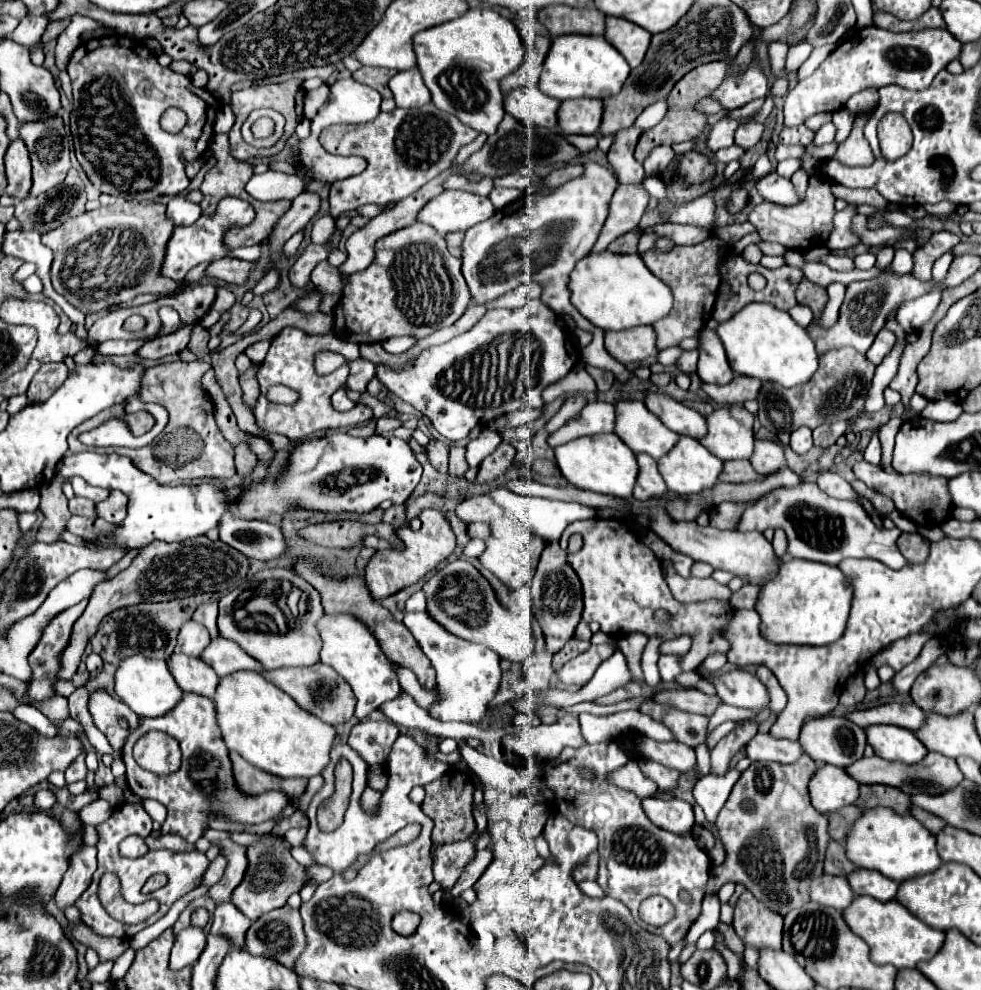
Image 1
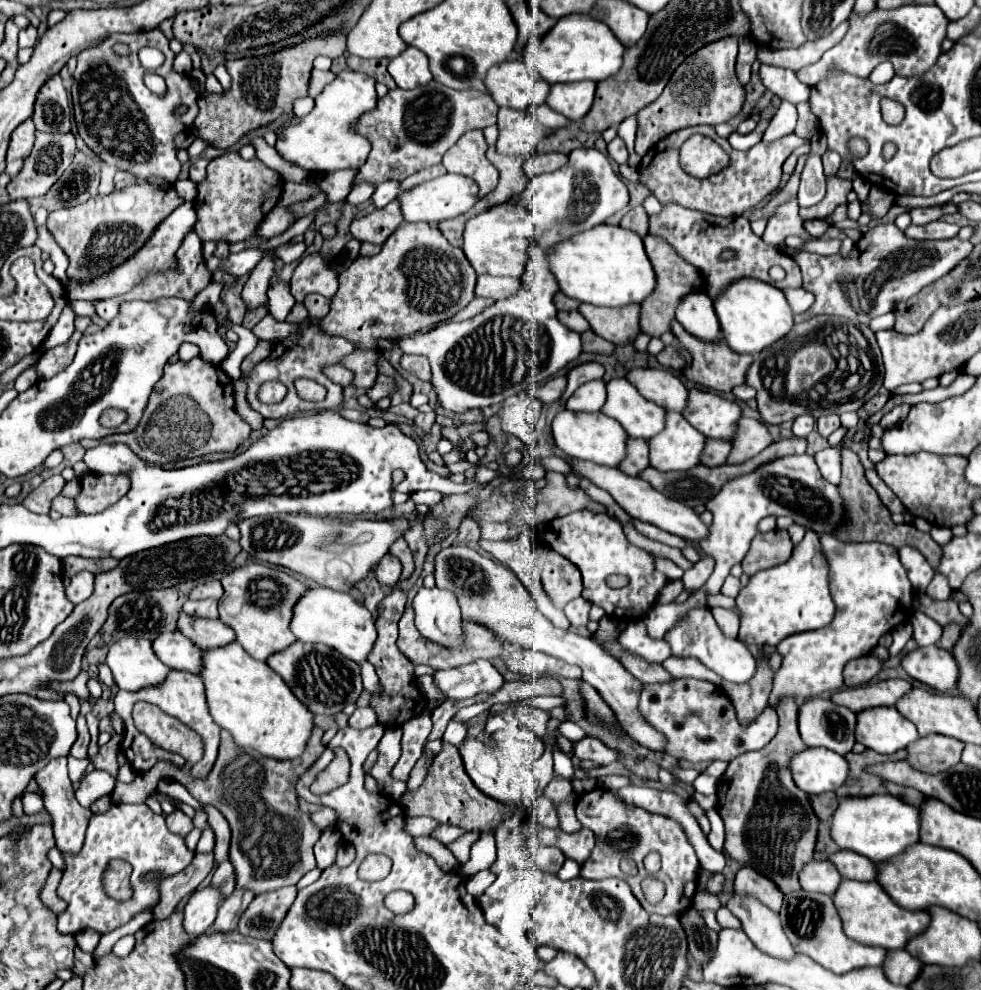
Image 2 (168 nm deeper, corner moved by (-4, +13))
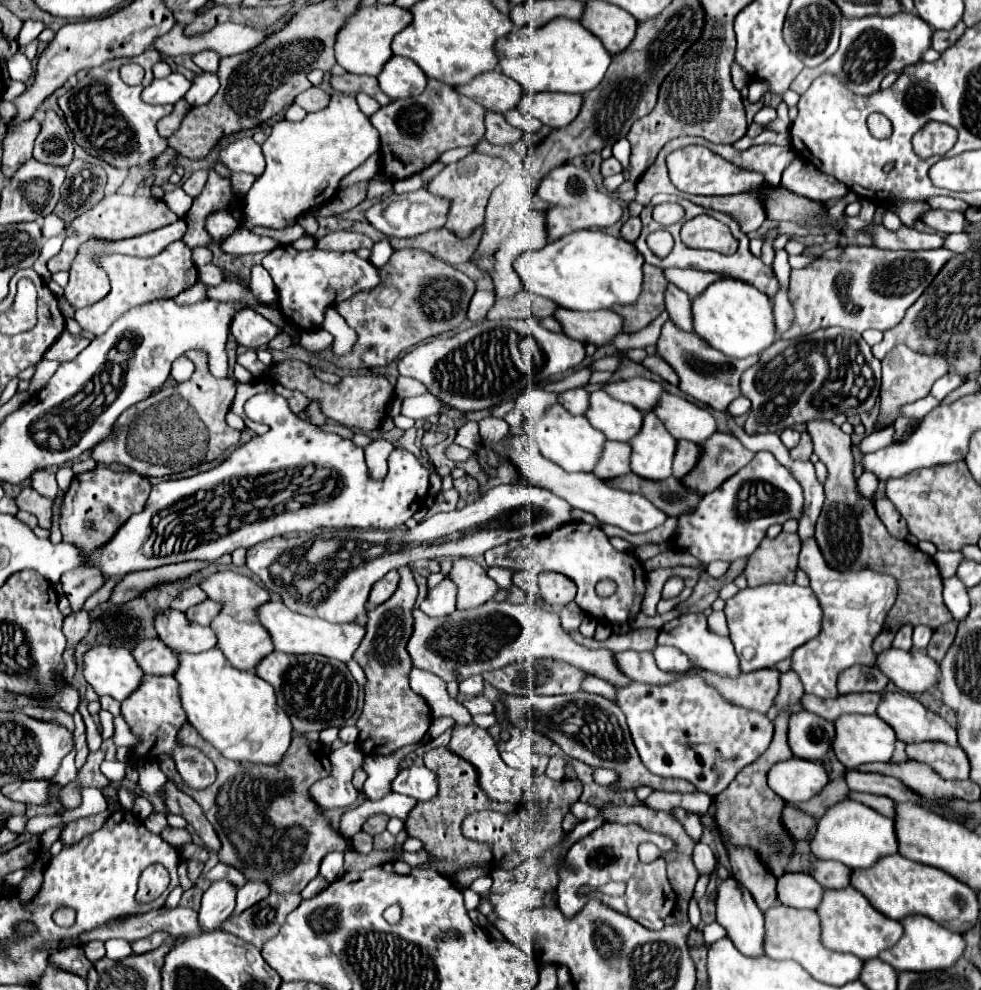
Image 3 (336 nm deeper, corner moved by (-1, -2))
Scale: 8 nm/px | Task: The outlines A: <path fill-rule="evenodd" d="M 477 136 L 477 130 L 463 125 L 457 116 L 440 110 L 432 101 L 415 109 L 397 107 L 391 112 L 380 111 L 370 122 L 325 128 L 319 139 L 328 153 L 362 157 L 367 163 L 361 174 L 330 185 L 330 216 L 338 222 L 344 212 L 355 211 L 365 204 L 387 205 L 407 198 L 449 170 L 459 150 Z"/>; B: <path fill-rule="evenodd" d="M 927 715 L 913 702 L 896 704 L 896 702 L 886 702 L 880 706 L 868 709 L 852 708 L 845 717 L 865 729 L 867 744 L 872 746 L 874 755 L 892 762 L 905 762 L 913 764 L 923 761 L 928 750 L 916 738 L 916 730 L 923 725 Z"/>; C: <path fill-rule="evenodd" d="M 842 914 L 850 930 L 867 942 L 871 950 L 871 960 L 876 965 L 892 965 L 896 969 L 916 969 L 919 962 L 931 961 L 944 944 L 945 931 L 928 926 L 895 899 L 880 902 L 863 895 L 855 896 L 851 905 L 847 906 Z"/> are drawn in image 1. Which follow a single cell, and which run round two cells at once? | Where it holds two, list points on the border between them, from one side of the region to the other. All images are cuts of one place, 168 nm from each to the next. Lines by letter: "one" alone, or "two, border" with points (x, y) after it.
A: one
B: two, border (865, 729), (872, 724), (892, 724), (914, 732)
C: one

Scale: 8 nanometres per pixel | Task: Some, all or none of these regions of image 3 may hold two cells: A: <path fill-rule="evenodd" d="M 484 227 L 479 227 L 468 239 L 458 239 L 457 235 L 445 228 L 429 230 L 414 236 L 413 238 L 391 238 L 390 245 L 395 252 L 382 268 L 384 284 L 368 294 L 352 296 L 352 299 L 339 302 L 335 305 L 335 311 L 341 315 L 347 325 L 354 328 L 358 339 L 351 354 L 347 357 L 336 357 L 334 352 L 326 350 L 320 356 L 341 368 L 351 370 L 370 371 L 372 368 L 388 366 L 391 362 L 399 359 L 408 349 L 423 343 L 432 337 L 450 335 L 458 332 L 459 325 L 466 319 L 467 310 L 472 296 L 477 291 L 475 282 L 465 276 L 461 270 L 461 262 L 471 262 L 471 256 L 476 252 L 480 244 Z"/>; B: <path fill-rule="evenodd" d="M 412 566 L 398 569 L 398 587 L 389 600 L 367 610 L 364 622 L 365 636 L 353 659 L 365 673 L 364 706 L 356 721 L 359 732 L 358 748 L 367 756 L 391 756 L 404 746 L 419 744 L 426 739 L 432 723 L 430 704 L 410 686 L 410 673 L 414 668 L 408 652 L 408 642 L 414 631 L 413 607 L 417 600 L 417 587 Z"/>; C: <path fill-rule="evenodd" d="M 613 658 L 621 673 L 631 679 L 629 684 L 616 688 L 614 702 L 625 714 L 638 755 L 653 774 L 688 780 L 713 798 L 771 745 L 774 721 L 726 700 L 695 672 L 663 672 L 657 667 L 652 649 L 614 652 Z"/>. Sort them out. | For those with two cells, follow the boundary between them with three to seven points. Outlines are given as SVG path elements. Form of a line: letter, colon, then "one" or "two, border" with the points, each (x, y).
A: two, border (395, 251), (404, 247), (419, 248), (458, 267)
B: one
C: two, border (681, 674), (668, 683), (662, 684), (631, 681)

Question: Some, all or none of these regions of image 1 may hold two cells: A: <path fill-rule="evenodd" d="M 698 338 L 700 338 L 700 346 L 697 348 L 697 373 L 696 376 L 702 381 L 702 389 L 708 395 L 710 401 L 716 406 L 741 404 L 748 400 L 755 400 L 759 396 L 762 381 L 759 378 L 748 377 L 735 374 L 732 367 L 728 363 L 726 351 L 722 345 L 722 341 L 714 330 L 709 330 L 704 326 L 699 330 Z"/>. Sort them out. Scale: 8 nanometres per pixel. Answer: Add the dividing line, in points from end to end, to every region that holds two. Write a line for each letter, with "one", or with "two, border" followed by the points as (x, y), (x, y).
A: two, border (735, 374), (729, 381), (722, 384), (702, 382)

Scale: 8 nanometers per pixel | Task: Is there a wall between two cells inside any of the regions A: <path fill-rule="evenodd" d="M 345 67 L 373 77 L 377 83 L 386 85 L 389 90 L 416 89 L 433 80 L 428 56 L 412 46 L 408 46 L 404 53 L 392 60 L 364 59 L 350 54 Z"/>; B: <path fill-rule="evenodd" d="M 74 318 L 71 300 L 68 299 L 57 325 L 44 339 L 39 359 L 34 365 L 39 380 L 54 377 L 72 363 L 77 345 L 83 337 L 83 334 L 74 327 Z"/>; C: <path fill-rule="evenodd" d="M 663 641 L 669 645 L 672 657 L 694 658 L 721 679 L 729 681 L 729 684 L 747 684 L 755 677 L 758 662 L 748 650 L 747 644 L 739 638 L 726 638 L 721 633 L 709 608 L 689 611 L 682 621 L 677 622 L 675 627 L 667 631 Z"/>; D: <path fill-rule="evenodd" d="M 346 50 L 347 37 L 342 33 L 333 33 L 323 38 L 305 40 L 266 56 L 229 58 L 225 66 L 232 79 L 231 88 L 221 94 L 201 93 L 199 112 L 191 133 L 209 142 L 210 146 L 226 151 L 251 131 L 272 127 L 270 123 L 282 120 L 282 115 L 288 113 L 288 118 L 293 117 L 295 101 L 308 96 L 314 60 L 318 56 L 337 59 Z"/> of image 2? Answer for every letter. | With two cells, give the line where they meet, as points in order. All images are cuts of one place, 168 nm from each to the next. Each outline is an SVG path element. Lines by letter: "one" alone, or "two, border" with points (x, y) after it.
A: two, border (389, 60), (386, 67), (387, 72), (397, 87)
B: two, border (77, 330), (65, 343), (42, 350)
C: one
D: one

